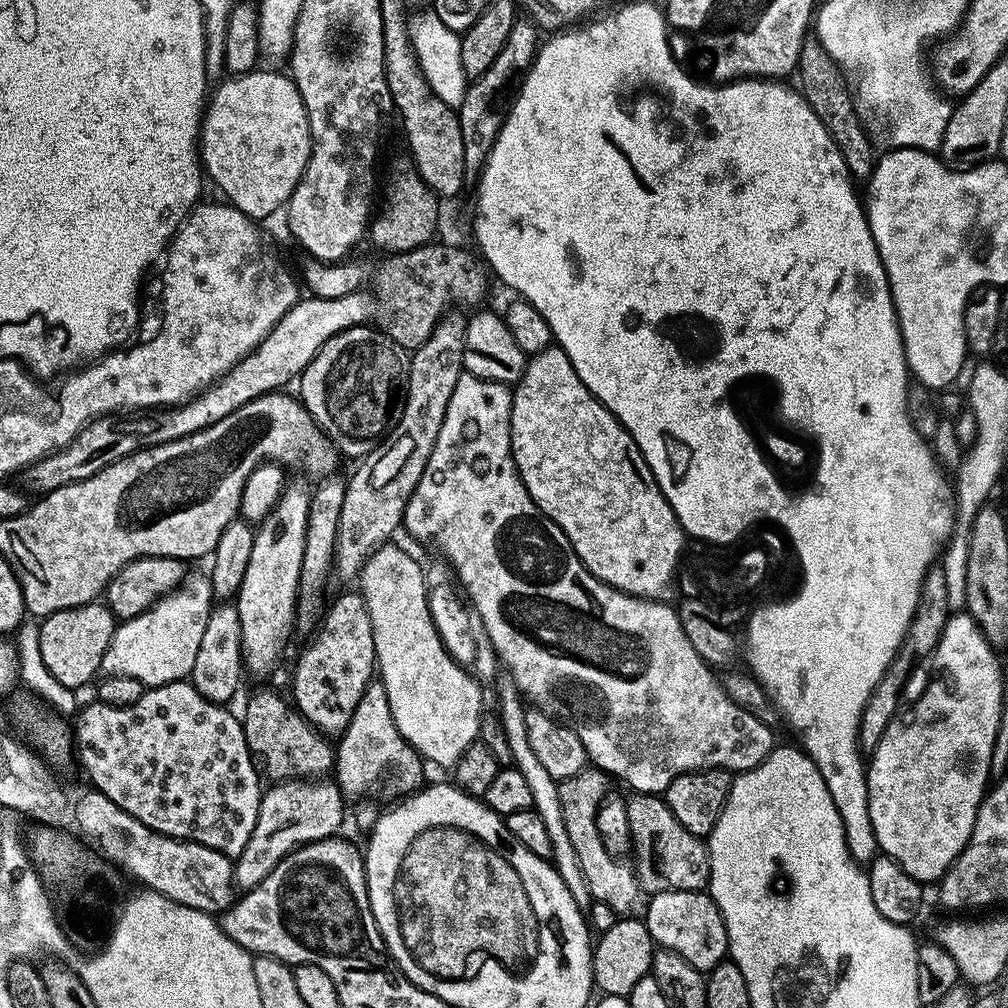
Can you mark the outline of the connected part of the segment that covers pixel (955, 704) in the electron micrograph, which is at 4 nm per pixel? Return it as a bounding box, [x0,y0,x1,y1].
[867,610,1006,882]

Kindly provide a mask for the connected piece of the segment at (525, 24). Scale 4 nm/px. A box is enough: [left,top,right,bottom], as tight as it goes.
[456,18,538,181]

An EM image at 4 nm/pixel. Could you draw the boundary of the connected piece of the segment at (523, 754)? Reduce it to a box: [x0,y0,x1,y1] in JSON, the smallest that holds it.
[499,674,594,910]

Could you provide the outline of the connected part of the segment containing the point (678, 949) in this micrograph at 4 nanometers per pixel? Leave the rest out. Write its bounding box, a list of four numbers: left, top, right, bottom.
[642,890,728,974]

